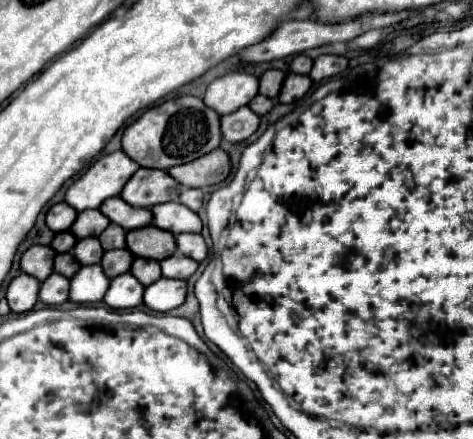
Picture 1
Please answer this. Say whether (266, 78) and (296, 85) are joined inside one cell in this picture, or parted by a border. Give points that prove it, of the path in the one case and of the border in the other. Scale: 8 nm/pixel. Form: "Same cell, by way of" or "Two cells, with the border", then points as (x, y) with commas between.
Two cells, with the border (277, 101), (277, 97), (280, 95), (280, 90), (282, 89), (282, 84), (286, 79), (287, 73)

